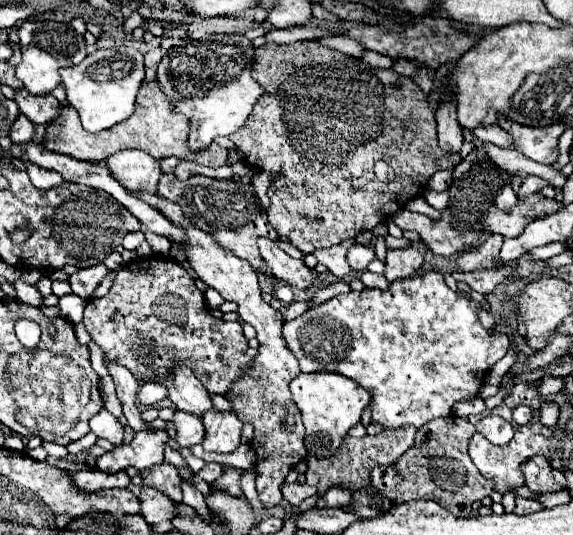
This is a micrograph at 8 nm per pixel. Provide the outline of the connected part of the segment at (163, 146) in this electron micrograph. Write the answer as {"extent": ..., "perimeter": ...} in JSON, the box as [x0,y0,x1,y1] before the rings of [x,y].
{"extent":[45,82,229,168],"perimeter":[[[143,82],[141,90],[139,90],[139,96],[137,96],[137,102],[135,102],[135,112],[127,120],[115,124],[115,128],[99,132],[99,134],[85,132],[81,122],[79,122],[79,114],[75,110],[71,110],[71,106],[63,106],[61,116],[53,124],[47,126],[45,146],[51,148],[53,152],[69,154],[77,160],[87,160],[87,162],[103,162],[119,150],[137,148],[137,150],[143,150],[157,160],[167,158],[167,156],[177,156],[177,158],[193,160],[193,162],[199,162],[199,164],[211,166],[211,168],[219,168],[219,166],[227,164],[227,158],[229,158],[227,148],[211,144],[207,150],[193,152],[187,146],[189,120],[181,114],[175,114],[171,106],[173,104],[169,102],[169,98],[165,96],[165,92],[161,90],[161,86],[157,82]]]}

